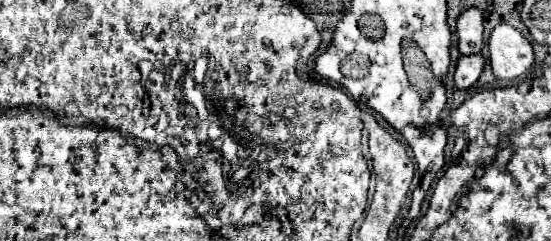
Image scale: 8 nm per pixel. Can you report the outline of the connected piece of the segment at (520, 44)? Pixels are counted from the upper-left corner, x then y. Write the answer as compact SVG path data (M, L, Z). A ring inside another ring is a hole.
M496 25L490 41L490 65L496 79L516 79L534 63L534 51L526 37L512 25Z

